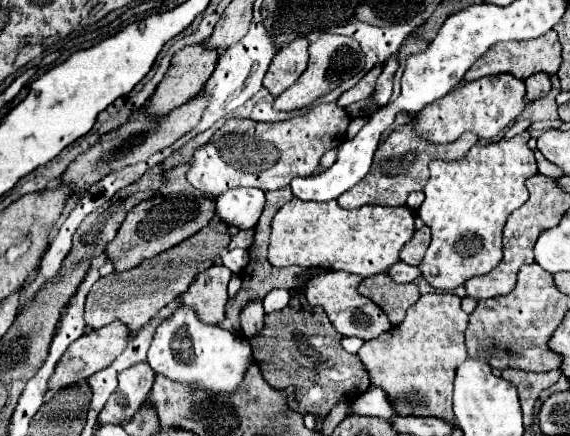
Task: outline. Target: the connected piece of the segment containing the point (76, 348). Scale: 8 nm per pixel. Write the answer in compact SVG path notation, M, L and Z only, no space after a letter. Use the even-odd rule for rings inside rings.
M111 322L109 326L105 326L101 330L89 330L89 332L85 332L79 340L75 340L73 344L69 344L69 348L65 350L65 354L57 362L55 372L51 374L51 378L47 382L47 390L61 390L61 388L67 388L71 384L85 382L91 374L107 368L119 356L119 352L125 350L125 346L129 344L129 340L131 340L131 334L127 332L127 328L121 322Z

